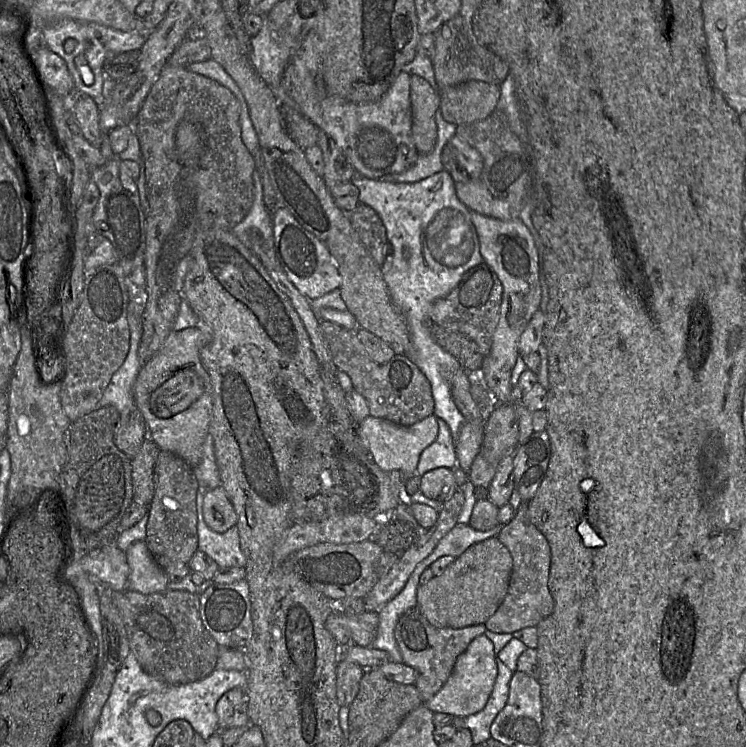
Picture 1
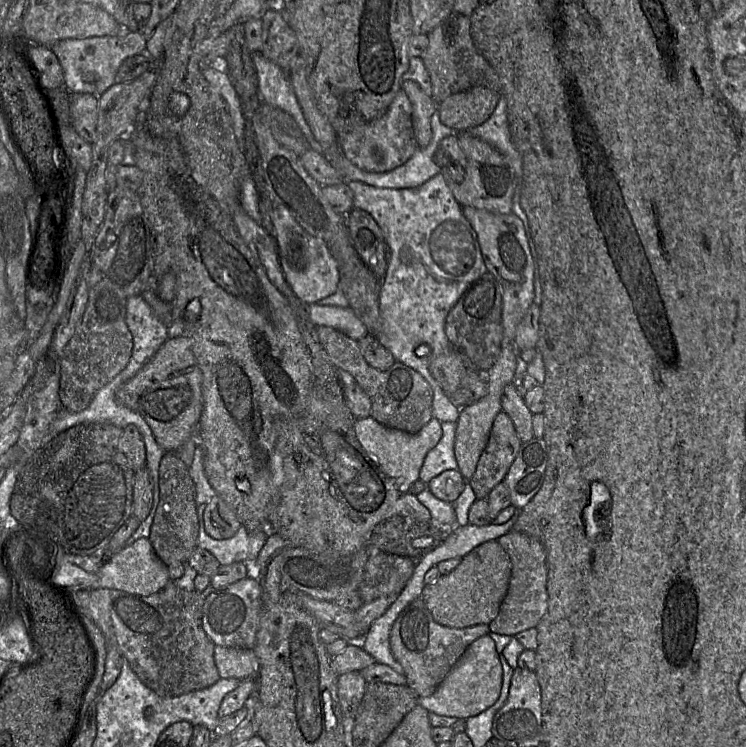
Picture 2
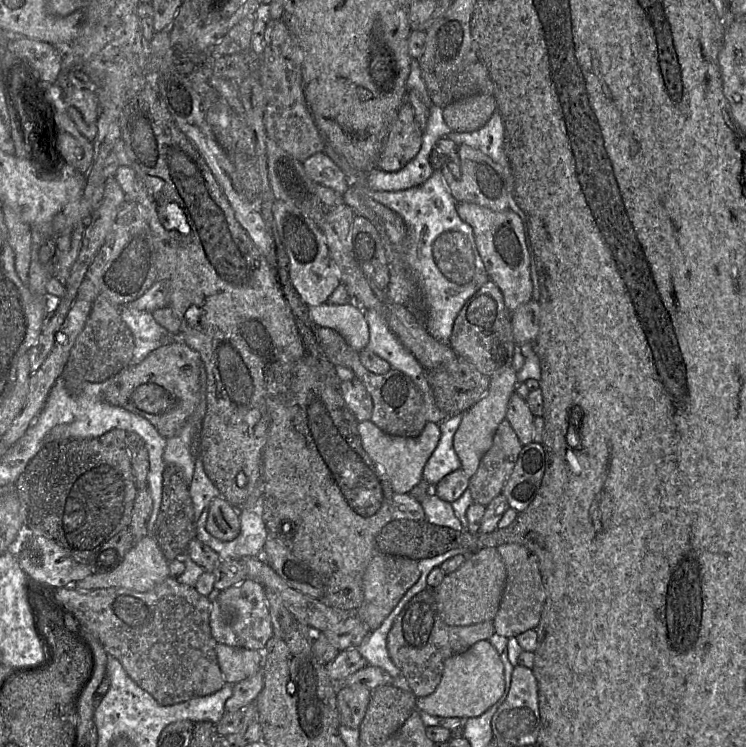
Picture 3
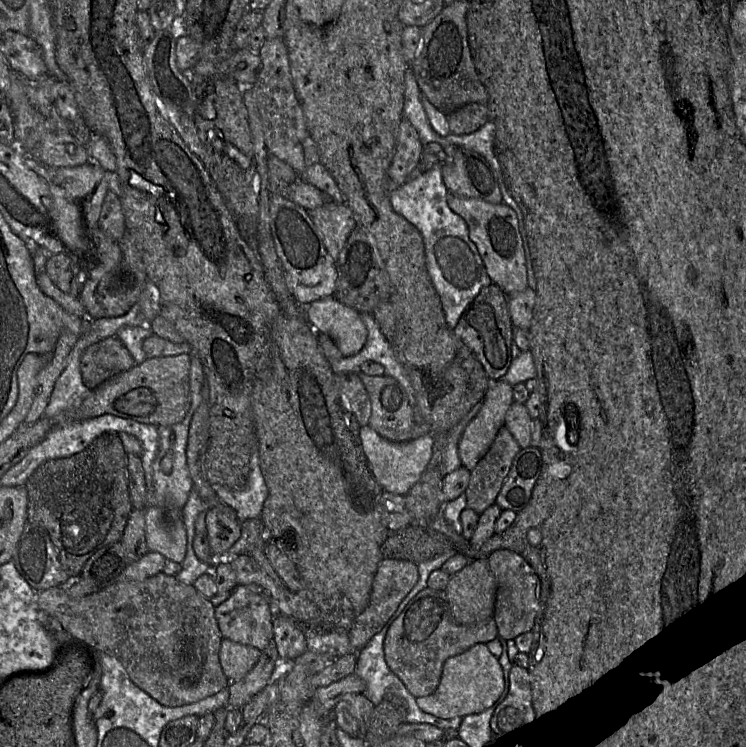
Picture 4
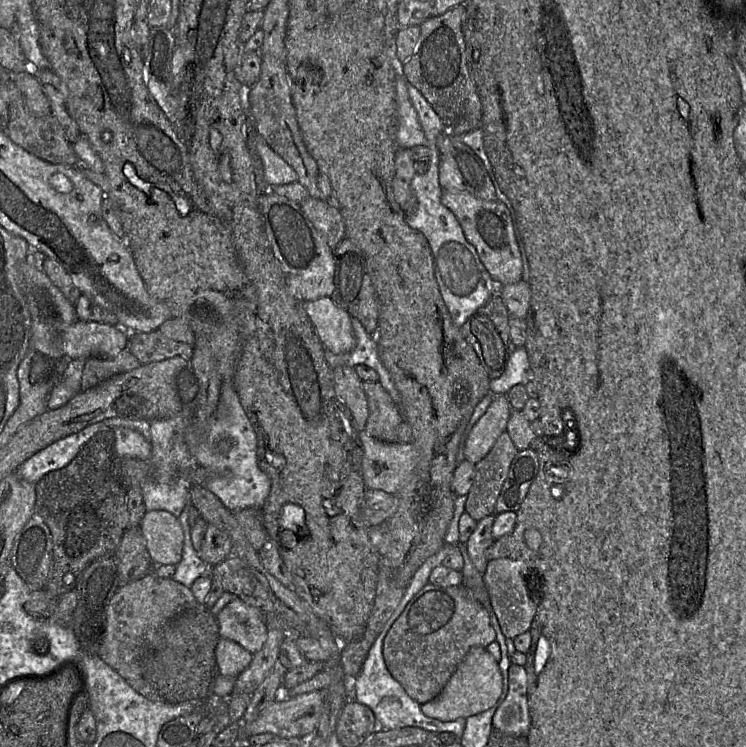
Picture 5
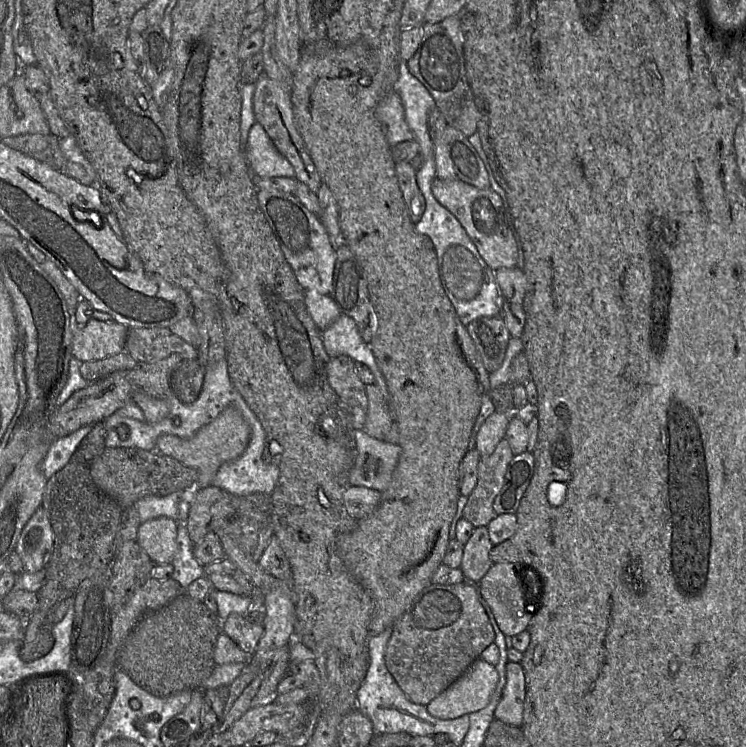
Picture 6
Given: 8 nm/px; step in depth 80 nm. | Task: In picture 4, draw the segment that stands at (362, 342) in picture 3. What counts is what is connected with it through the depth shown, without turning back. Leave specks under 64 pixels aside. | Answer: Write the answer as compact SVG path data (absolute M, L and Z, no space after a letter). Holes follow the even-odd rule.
M334 296L301 306L306 320L316 333L328 334L344 357L353 356L362 349L367 339L367 329L358 311Z

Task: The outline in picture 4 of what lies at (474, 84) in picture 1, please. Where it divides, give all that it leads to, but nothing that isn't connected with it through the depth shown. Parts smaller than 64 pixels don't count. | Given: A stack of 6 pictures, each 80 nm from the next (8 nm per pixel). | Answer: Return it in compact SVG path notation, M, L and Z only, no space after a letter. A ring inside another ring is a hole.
M469 103L446 115L450 133L471 134L489 120L487 104Z

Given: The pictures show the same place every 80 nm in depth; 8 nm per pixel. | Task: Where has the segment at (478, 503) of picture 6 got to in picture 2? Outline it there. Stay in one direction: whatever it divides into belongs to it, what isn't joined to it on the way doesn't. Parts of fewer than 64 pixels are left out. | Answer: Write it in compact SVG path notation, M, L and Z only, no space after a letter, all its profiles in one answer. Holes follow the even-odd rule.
M500 411L493 421L475 472L467 481L476 499L486 499L491 490L503 481L521 443L512 420L504 411Z

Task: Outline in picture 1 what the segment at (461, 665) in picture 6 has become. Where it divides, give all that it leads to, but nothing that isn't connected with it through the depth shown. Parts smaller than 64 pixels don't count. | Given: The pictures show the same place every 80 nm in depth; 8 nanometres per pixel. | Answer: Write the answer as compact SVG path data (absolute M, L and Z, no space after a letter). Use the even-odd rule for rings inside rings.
M418 606L407 610L397 622L394 630L395 639L403 658L403 663L417 672L415 686L424 701L430 700L444 686L450 677L458 656L468 645L486 631L484 624L465 628L437 628L420 612Z

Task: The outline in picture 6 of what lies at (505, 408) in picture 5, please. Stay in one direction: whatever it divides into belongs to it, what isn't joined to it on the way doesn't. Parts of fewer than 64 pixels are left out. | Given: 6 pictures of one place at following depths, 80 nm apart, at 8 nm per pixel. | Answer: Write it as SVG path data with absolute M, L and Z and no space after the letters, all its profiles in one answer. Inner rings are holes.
M495 411L483 422L475 443L475 448L481 456L490 455L505 437L510 413Z

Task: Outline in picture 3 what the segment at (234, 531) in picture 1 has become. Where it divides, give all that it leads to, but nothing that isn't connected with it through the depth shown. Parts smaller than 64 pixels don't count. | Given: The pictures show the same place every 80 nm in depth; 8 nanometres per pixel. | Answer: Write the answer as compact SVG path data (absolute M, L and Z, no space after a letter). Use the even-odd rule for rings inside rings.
M240 509L240 533L232 541L221 541L206 530L208 510L204 510L196 525L196 538L224 560L261 557L269 533L258 509Z

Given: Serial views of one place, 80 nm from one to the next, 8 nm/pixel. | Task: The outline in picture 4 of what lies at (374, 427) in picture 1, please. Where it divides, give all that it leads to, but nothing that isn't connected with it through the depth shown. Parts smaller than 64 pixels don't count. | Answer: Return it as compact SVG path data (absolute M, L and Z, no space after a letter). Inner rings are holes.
M365 425L360 427L359 435L369 468L383 491L405 496L420 479L432 457L433 434L425 434L408 442L392 442Z

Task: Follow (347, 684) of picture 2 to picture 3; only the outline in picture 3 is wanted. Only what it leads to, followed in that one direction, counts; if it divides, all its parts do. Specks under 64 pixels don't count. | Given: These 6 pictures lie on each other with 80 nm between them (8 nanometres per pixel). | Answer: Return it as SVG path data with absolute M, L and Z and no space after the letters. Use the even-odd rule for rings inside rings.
M362 685L345 686L337 692L340 724L359 729L365 716L372 691Z

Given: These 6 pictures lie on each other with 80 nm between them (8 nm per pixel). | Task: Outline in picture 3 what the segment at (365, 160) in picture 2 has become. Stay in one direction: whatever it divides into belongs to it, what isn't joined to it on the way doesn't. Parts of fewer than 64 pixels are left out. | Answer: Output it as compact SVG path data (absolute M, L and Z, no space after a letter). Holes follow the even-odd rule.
M406 100L389 129L377 168L384 172L402 169L419 152L422 133L415 121L413 108Z

